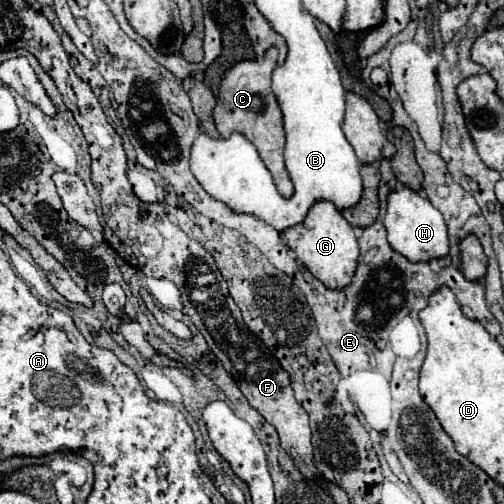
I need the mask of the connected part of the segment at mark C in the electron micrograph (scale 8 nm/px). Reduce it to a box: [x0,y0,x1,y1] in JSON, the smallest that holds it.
[213,46,293,198]

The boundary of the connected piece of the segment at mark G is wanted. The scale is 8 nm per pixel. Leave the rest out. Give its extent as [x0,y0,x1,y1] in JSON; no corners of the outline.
[281,200,359,288]

